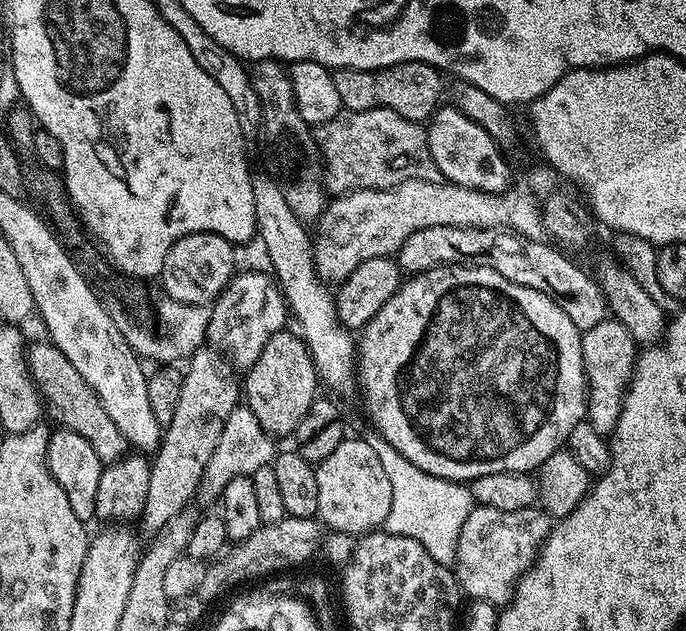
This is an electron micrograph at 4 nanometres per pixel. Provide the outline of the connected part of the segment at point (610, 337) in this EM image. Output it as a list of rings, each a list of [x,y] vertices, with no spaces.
[[[614,319],[598,322],[598,326],[590,326],[590,330],[582,333],[582,366],[588,383],[588,415],[586,422],[598,430],[605,438],[611,437],[612,431],[620,417],[624,405],[624,393],[628,391],[628,381],[632,378],[632,365],[638,355],[635,338],[622,326],[622,322]]]

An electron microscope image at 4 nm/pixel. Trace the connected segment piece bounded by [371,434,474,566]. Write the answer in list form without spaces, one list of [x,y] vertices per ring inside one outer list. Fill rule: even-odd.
[[[379,434],[373,435],[371,442],[374,450],[378,450],[378,458],[382,458],[382,467],[390,477],[392,487],[387,531],[422,542],[434,562],[455,565],[458,534],[462,534],[462,522],[466,522],[474,507],[471,491],[463,483],[443,480],[434,474],[426,474],[426,470],[418,470],[414,462],[406,462],[406,458],[402,458],[402,454],[398,454],[398,450],[394,450],[394,446],[386,443]]]

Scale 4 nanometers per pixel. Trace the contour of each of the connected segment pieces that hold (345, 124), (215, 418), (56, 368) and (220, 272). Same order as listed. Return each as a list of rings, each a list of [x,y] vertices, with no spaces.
[[[344,110],[330,118],[330,122],[319,125],[314,135],[320,145],[324,183],[329,193],[355,192],[357,188],[395,188],[407,180],[441,179],[434,158],[430,158],[427,127],[402,118],[402,114],[394,114],[394,110]]]
[[[200,347],[187,358],[186,366],[188,368],[183,369],[182,394],[178,397],[174,418],[163,429],[160,447],[155,449],[151,457],[150,490],[146,490],[146,506],[138,517],[139,531],[144,531],[148,538],[161,532],[198,496],[206,462],[210,462],[210,454],[214,454],[214,446],[218,446],[222,426],[226,426],[230,410],[238,407],[242,400],[237,373],[215,348]]]
[[[50,342],[43,343],[29,343],[26,355],[32,381],[40,389],[47,415],[49,417],[52,415],[57,420],[57,425],[69,428],[71,432],[82,434],[82,438],[86,438],[86,442],[94,446],[94,454],[98,454],[101,465],[113,464],[115,460],[127,456],[130,451],[128,439],[122,434],[122,430],[118,430],[118,426],[114,426],[110,414],[106,414],[106,406],[102,406],[90,382],[86,382],[86,378],[82,378],[82,374],[74,370],[70,358],[66,358],[62,350],[58,350]]]
[[[195,232],[194,234],[186,234],[182,238],[178,238],[174,242],[174,246],[170,246],[158,277],[158,283],[164,287],[163,295],[180,303],[212,303],[220,295],[222,289],[231,282],[234,273],[237,271],[236,252],[237,249],[234,245],[218,234]]]

